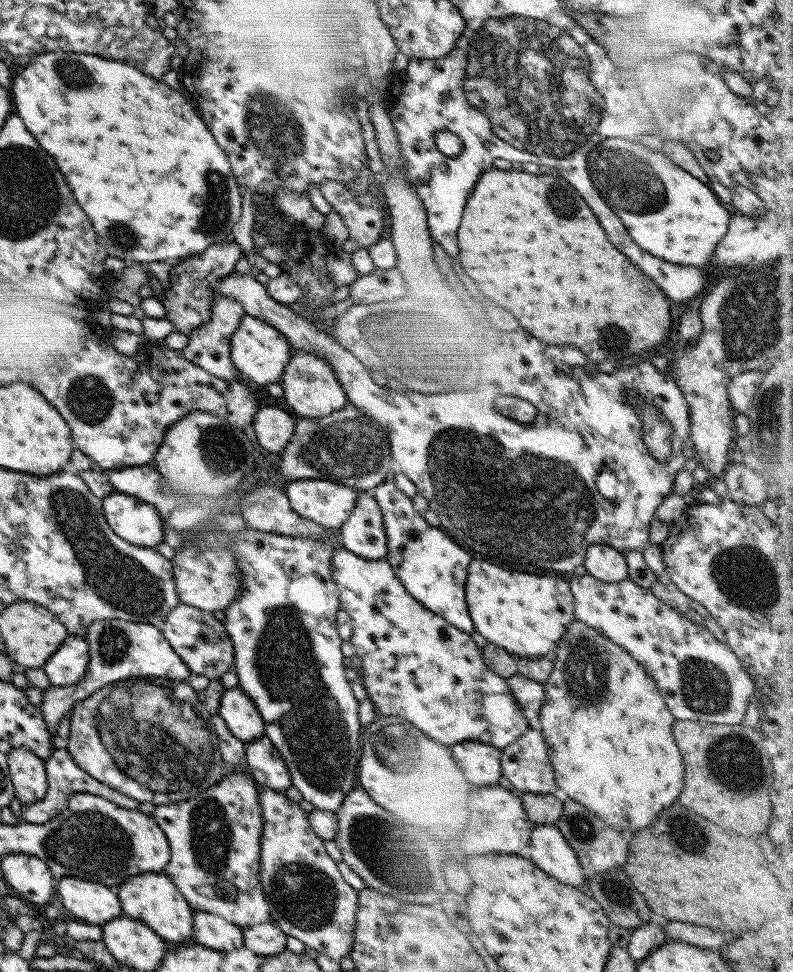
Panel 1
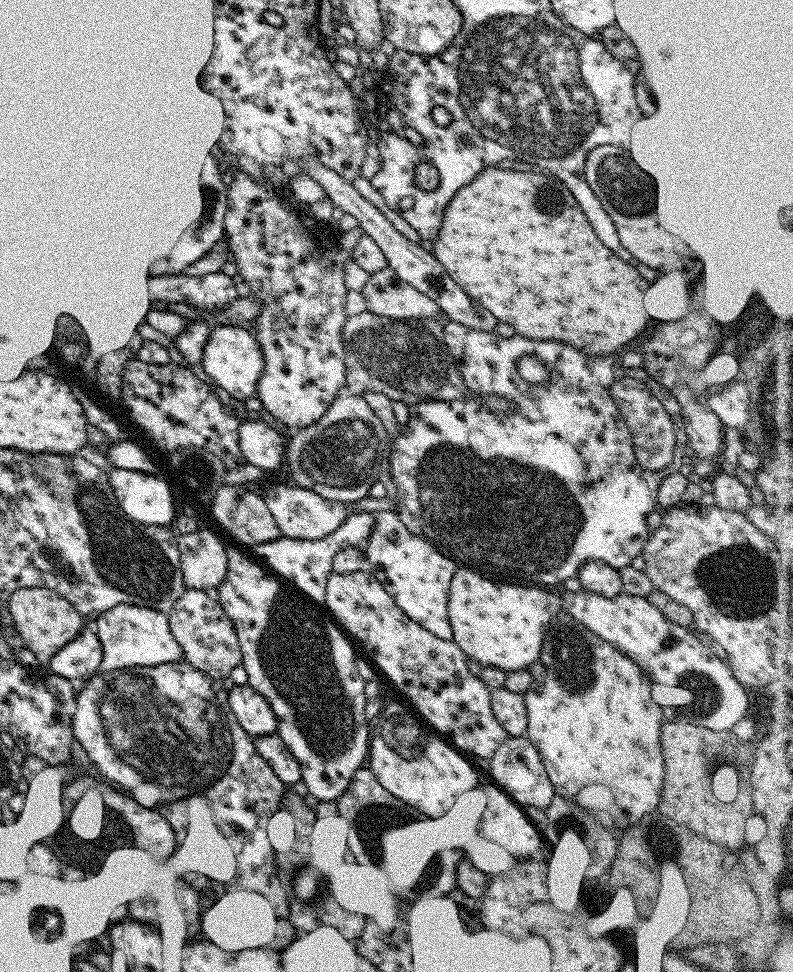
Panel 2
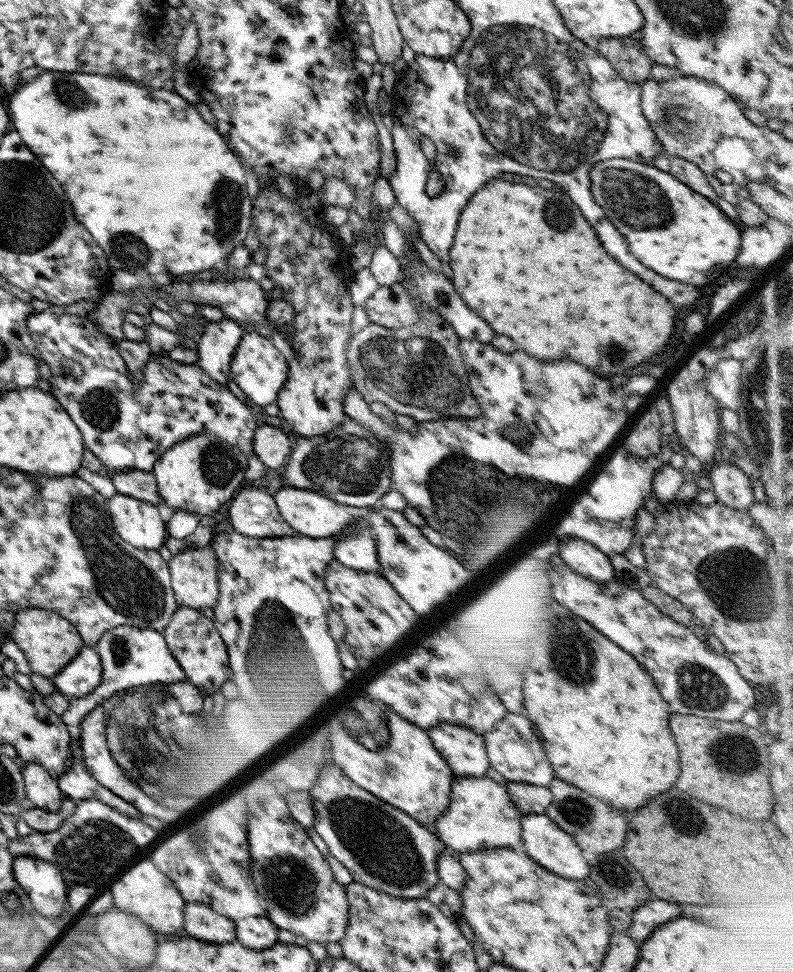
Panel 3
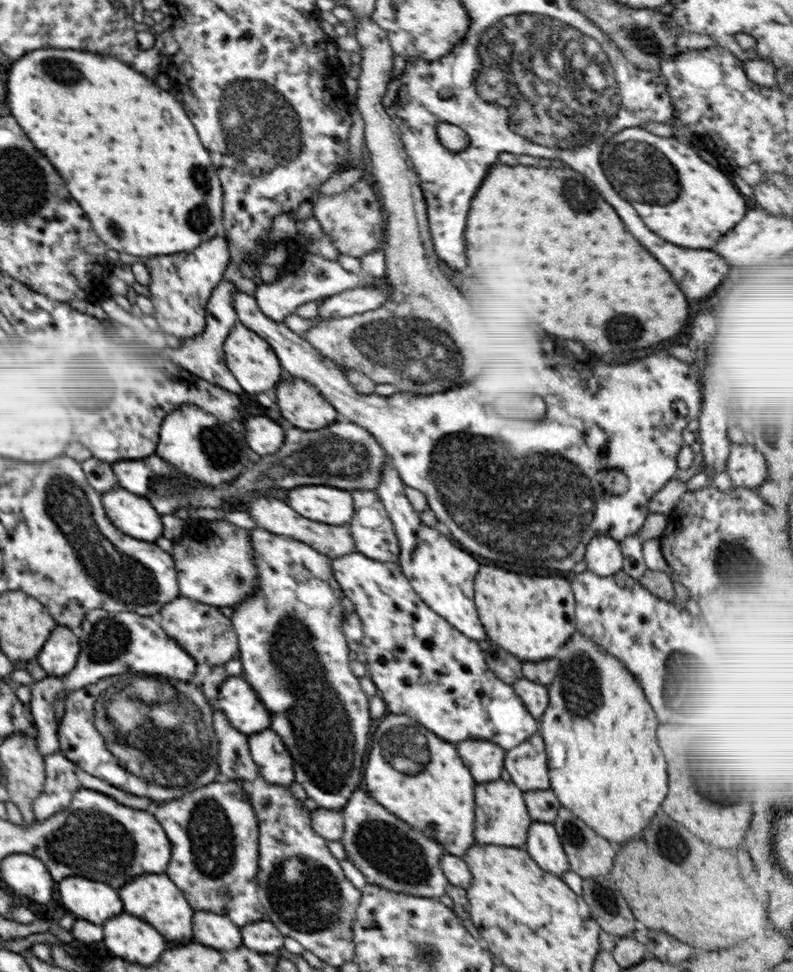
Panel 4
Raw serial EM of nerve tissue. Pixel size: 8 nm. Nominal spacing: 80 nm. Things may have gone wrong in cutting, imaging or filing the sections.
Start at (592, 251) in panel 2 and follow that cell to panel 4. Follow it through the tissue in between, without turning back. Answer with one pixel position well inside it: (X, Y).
(540, 233)

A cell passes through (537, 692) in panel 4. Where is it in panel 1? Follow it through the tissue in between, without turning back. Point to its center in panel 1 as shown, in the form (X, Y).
(530, 695)

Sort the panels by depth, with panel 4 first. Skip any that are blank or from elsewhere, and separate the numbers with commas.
4, 1, 3, 2

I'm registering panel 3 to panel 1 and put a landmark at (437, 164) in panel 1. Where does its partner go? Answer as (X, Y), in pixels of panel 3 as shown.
(441, 174)

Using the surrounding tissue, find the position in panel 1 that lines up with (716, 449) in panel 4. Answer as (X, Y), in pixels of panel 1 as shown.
(717, 466)

